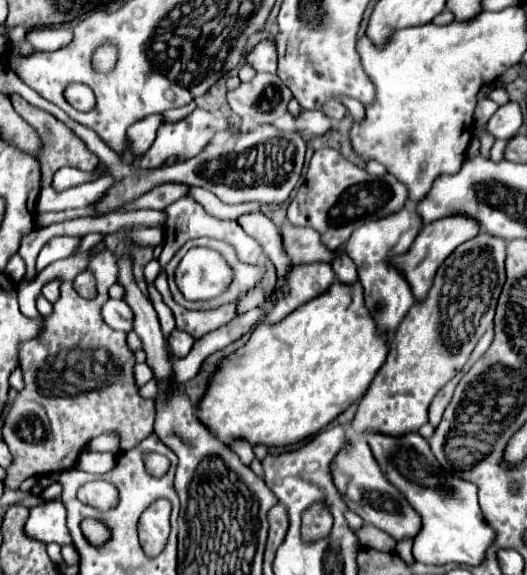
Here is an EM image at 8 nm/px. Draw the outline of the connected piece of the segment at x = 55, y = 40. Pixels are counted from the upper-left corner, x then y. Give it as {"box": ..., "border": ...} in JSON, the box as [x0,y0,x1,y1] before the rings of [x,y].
{"box":[28,27,72,51],"border":[[[54,27],[54,29],[34,29],[28,35],[28,41],[40,51],[54,51],[56,47],[70,45],[72,31],[68,27]]]}

